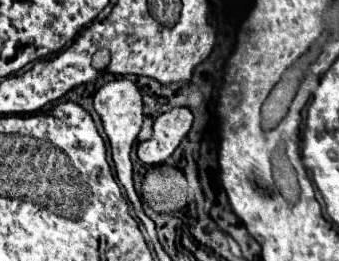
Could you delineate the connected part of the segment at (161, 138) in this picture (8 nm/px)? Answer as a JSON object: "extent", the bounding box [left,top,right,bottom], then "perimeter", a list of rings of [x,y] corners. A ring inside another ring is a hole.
{"extent":[138,108,192,166],"perimeter":[[[174,108],[170,112],[160,114],[152,124],[152,136],[146,140],[148,156],[144,156],[144,142],[138,142],[138,158],[150,166],[162,164],[178,148],[182,138],[188,134],[190,126],[192,112],[188,108]]]}

